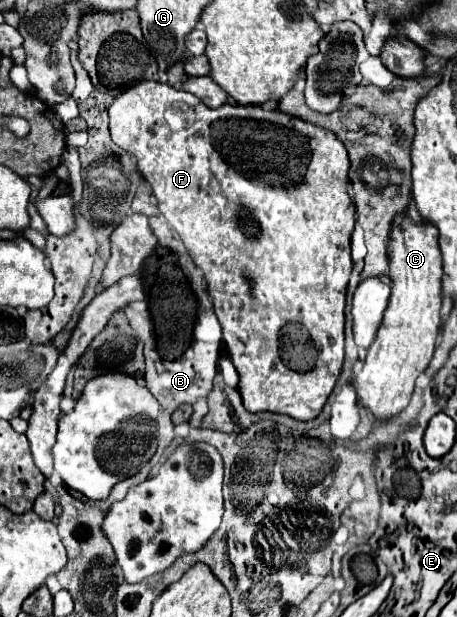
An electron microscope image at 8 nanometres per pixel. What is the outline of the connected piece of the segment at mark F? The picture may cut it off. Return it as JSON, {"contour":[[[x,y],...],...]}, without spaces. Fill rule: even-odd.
{"contour":[[[138,82],[124,90],[108,108],[110,112],[110,134],[116,146],[130,152],[138,160],[138,170],[144,180],[152,186],[154,196],[158,200],[160,214],[168,220],[168,224],[182,238],[190,258],[204,272],[208,282],[208,294],[214,300],[214,312],[222,324],[224,344],[228,346],[228,354],[240,374],[238,392],[242,396],[244,408],[248,412],[280,412],[288,414],[296,420],[312,420],[320,414],[326,404],[344,360],[344,302],[346,302],[346,286],[348,276],[352,272],[352,256],[350,256],[350,236],[356,222],[356,208],[350,204],[348,188],[348,154],[342,146],[342,140],[332,130],[322,130],[310,122],[294,118],[290,114],[282,114],[280,110],[264,110],[260,106],[230,106],[222,104],[220,108],[208,108],[190,92],[174,90],[164,82]],[[168,110],[182,110],[192,118],[182,122],[180,128],[170,128],[166,120]]]}

